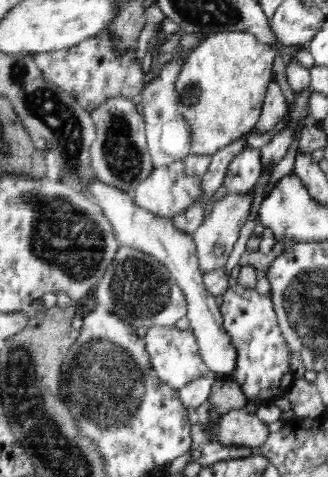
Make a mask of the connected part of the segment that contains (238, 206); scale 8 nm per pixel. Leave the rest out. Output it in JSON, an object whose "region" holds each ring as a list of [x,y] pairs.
{"region":[[[256,185],[244,193],[244,195],[236,195],[229,193],[216,201],[210,214],[202,221],[202,225],[196,229],[192,235],[196,244],[197,259],[199,261],[199,270],[202,274],[214,271],[214,269],[224,268],[226,261],[234,249],[234,244],[240,236],[240,231],[246,223],[246,218],[250,211],[250,203],[252,203],[253,191]]]}

